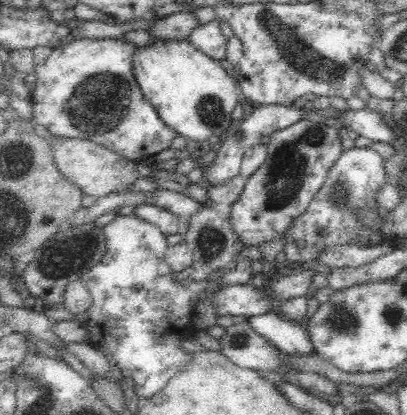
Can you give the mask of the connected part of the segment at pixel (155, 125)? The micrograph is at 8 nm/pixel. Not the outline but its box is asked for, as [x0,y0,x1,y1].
[30,38,178,161]

